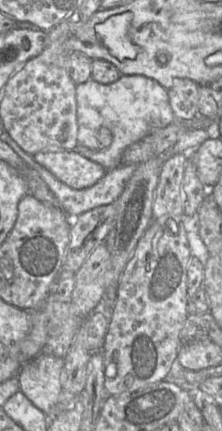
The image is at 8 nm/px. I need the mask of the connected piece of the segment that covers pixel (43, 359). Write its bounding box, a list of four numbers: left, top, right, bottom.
[17,352,64,415]

